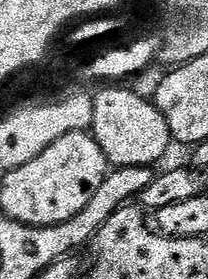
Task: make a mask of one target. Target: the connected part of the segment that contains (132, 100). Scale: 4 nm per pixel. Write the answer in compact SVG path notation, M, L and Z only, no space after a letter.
M101 88L93 98L93 124L91 133L99 148L114 167L153 166L171 147L167 120L152 101L140 98L133 90Z

